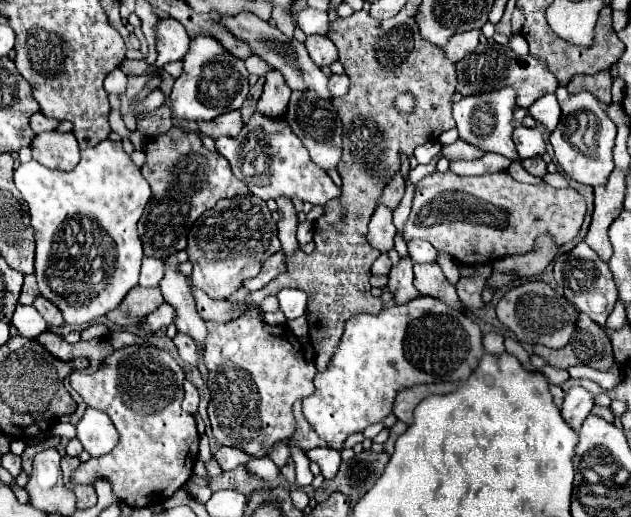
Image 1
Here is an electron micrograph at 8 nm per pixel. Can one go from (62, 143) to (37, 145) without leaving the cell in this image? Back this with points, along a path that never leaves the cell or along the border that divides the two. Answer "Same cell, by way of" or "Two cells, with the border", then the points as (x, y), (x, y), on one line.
Same cell, by way of (49, 141)

